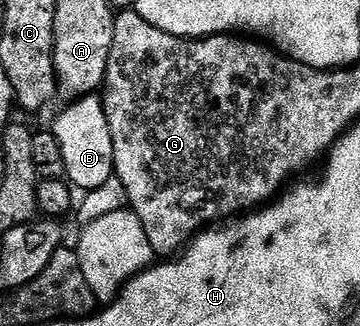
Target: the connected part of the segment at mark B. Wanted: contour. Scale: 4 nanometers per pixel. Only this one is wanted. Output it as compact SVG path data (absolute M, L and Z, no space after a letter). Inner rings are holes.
M86 96L69 102L52 124L52 130L64 156L65 178L77 189L90 192L114 175L114 150L106 111L99 96Z

